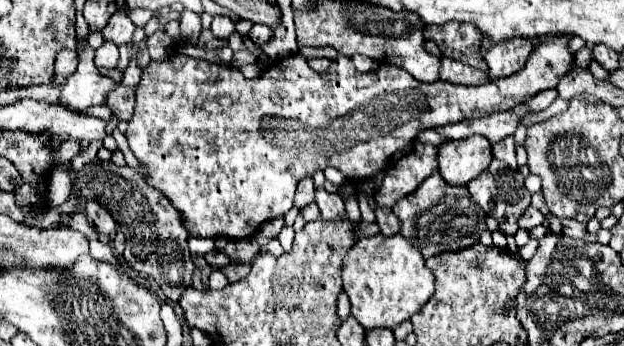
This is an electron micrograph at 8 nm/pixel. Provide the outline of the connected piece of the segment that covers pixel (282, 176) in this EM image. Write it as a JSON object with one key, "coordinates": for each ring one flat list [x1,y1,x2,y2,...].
{"coordinates":[[567,37,541,41,529,55,525,69,513,77,477,87,443,81,419,83,395,65,381,65,377,73,359,73,345,55,337,55,325,73,317,73,299,53,265,69,283,71,283,79,269,79,267,75,245,79,241,71,231,65,217,65,175,51,169,59,161,63,151,61,149,67,145,67,137,89,135,115,129,121,125,137,133,155,147,169,147,183,159,189,173,207,185,215,191,233,211,239,247,239,257,233,261,223,285,215,293,207,297,183,315,171,323,171,331,165,349,181,375,177,385,169,389,157,413,143,421,131,509,111,539,91,553,89,573,65,575,55,569,51]]}

